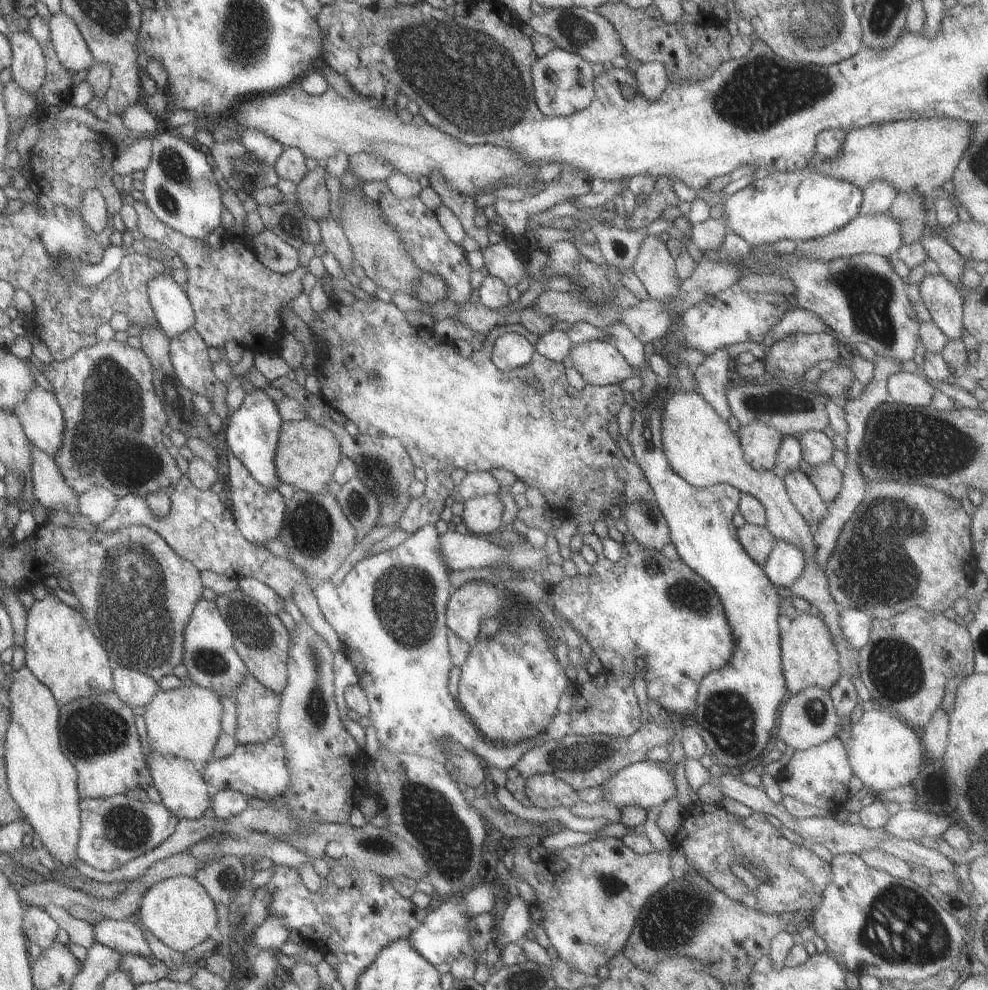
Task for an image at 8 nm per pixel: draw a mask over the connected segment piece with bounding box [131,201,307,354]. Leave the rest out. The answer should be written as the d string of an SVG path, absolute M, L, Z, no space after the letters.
M135 201L131 207L137 217L134 230L162 243L183 263L187 273L185 296L193 314L192 328L203 343L219 349L232 341L253 354L274 351L284 333L280 309L302 292L301 279L307 273L305 267L286 274L270 272L256 260L247 238L241 234L231 234L227 240L221 240L218 249L211 249L203 239L182 236L165 226L144 202Z

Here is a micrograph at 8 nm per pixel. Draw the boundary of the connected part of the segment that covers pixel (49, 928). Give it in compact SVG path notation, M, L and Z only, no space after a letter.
M22 904L21 930L27 943L33 943L41 949L49 948L56 942L58 926L46 914L46 910L29 904Z

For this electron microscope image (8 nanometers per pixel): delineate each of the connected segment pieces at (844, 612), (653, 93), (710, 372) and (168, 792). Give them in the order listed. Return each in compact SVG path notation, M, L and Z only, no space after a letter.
M839 607L837 612L837 626L845 644L855 651L859 651L867 638L871 628L871 617L868 613L856 609Z
M643 62L633 76L636 81L636 91L641 92L643 98L649 102L661 96L668 80L666 68L661 62Z
M723 347L712 354L705 355L705 358L693 367L695 391L703 398L703 402L711 406L711 410L715 410L721 422L727 422L730 415L725 399L725 384L729 379L736 379L733 378L732 362Z
M150 753L146 761L149 777L155 790L159 793L161 805L165 806L178 820L197 819L208 813L211 800L218 791L207 785L199 771L195 770L187 760Z

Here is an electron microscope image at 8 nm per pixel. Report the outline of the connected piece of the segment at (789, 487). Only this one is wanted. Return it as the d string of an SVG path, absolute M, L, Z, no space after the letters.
M798 468L789 470L783 476L782 482L791 506L796 509L798 514L801 514L807 528L815 530L819 520L823 518L827 506L819 498L817 490L811 486L811 482L807 480L805 474L799 472Z

